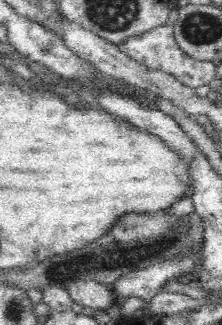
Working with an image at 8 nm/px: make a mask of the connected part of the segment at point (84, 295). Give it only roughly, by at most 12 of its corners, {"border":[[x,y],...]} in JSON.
{"border":[[83,280],[68,287],[75,303],[107,309],[116,298],[111,286]]}

